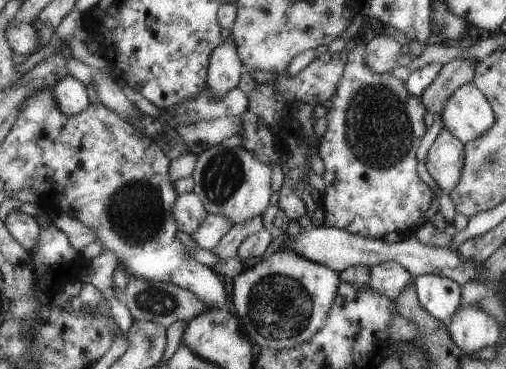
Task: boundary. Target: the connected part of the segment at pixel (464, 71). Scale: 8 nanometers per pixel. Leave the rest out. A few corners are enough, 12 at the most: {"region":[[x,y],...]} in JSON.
{"region":[[455,58],[421,95],[441,116],[453,93],[474,81],[476,64]]}

